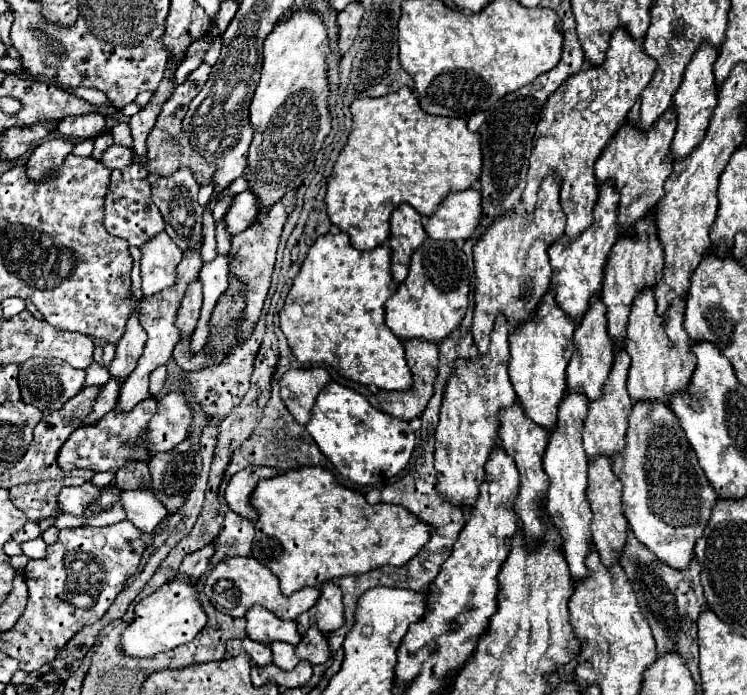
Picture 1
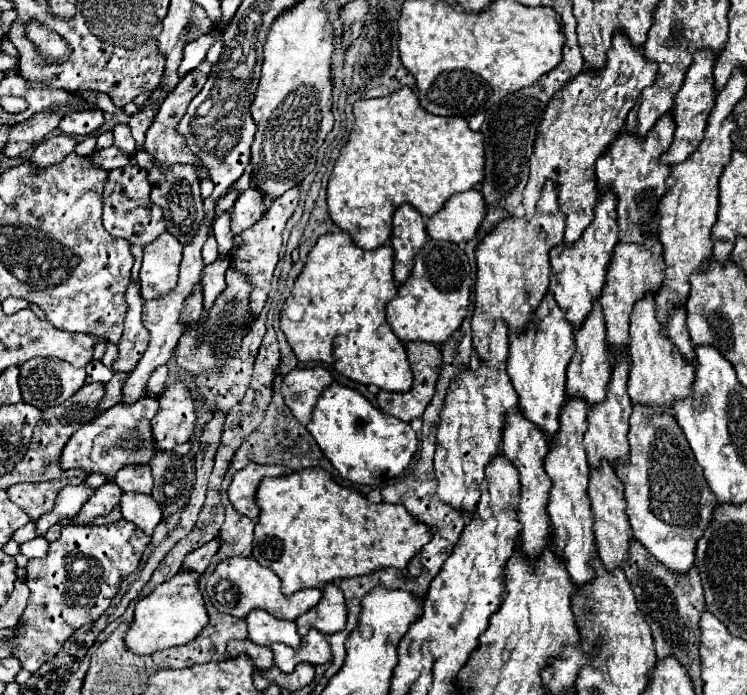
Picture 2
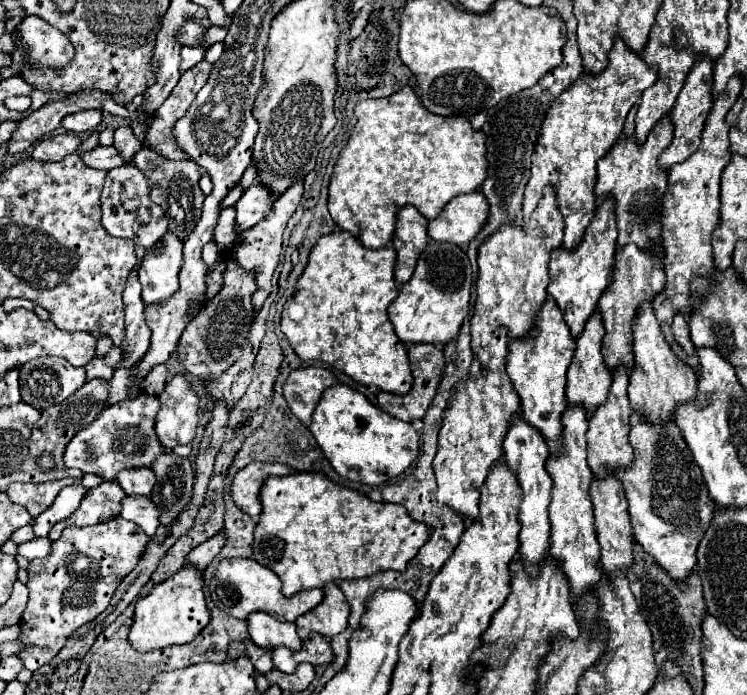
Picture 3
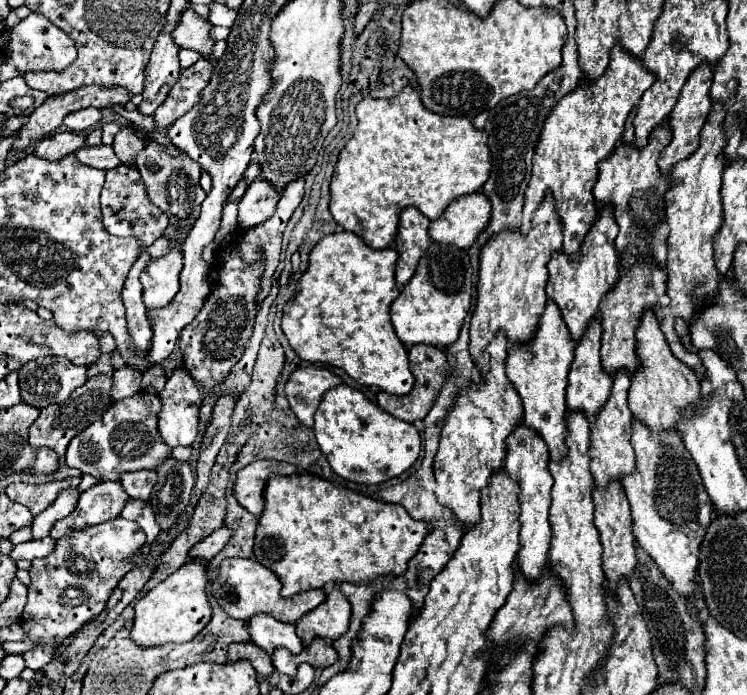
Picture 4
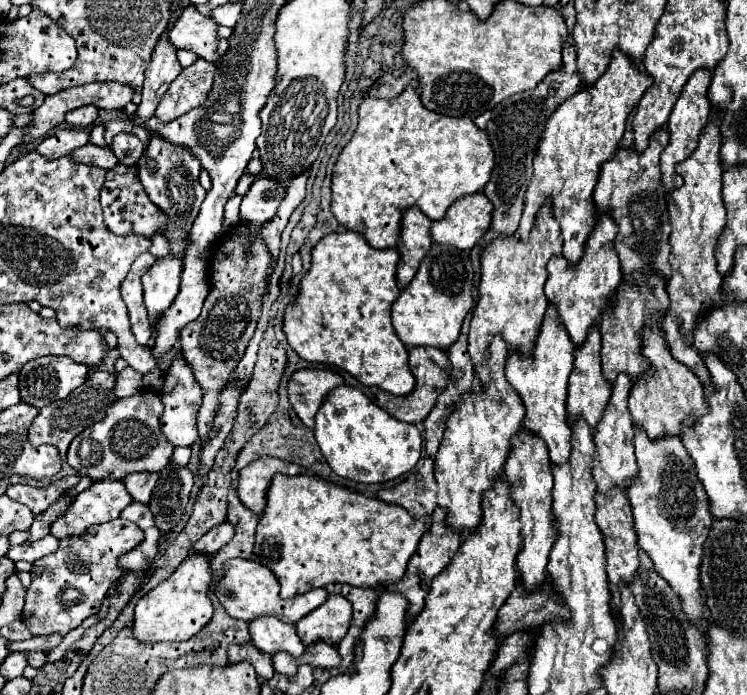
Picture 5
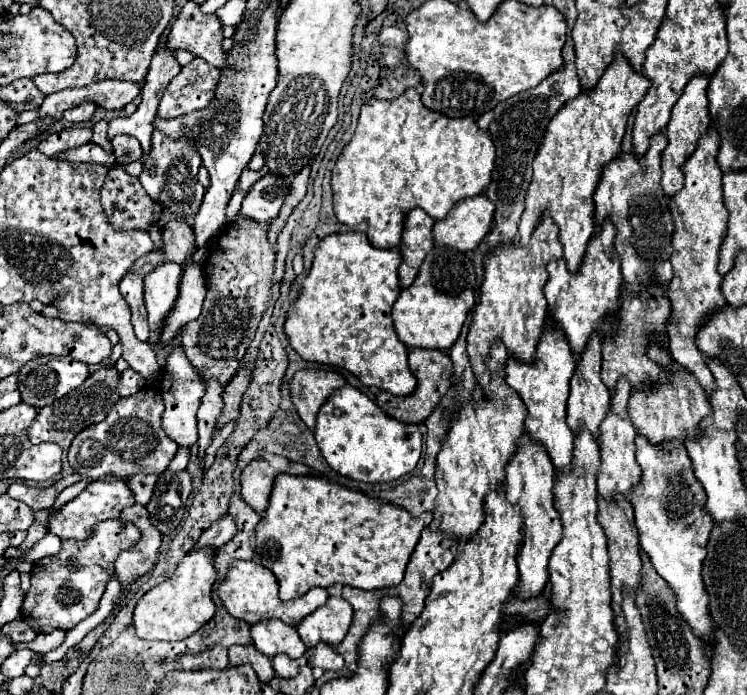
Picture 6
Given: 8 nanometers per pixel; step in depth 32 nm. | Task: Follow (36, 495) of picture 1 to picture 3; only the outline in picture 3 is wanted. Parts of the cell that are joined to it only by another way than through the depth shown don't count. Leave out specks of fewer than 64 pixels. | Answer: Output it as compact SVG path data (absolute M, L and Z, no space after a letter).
M64 478L64 480L54 480L54 482L44 482L44 484L10 484L6 494L12 502L22 504L32 518L42 514L46 508L52 506L54 498L64 486L80 484L80 478Z

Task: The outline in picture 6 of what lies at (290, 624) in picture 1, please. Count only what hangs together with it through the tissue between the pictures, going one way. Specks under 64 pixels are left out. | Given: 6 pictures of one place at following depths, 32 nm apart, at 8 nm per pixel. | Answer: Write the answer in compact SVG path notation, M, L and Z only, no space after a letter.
M276 618L252 624L250 632L252 632L252 640L254 640L256 650L268 658L274 658L276 654L300 658L306 652L306 646L300 640L296 628L284 624Z

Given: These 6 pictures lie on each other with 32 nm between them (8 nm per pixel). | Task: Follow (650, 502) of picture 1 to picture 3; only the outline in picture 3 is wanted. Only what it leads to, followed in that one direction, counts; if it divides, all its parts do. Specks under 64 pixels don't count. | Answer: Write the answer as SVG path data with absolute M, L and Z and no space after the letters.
M632 414L630 426L634 462L630 470L618 472L618 478L626 490L634 540L654 556L680 590L688 590L688 576L698 562L696 550L710 526L716 504L710 498L700 468L692 460L676 424L650 426L642 416Z

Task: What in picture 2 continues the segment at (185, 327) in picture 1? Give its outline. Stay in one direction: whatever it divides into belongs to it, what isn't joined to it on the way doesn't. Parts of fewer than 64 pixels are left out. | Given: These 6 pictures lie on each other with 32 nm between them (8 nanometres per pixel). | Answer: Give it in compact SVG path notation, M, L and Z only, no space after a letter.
M196 288L196 292L186 300L186 308L182 312L182 320L184 324L192 324L202 316L202 296L200 296L200 288Z

